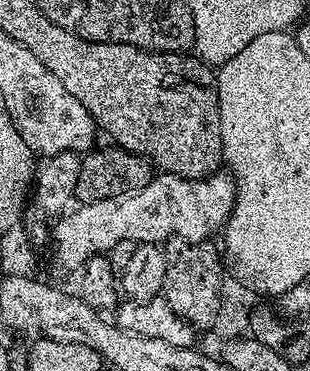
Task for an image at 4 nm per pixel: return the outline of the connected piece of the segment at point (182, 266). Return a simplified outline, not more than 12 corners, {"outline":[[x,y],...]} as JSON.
{"outline":[[215,241],[163,243],[162,297],[197,331],[219,315],[226,262]]}

